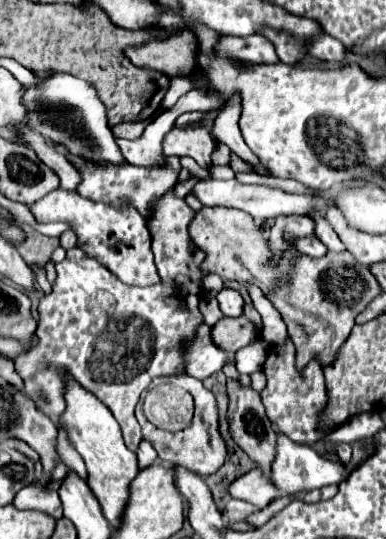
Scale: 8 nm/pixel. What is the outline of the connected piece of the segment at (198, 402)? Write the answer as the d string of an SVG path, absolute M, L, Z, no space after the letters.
M188 374L184 376L168 376L168 378L160 378L160 380L154 380L154 384L174 384L174 386L180 386L184 390L188 390L194 398L194 424L186 430L180 430L180 432L166 432L166 430L158 430L154 424L148 424L148 420L144 416L138 416L138 422L142 426L142 432L144 432L144 438L152 442L152 446L156 448L158 452L158 458L162 462L168 462L168 464L174 464L174 466L182 466L198 476L212 476L220 470L220 466L224 464L226 460L226 442L218 430L218 406L216 406L216 398L210 390L204 388L204 384Z

